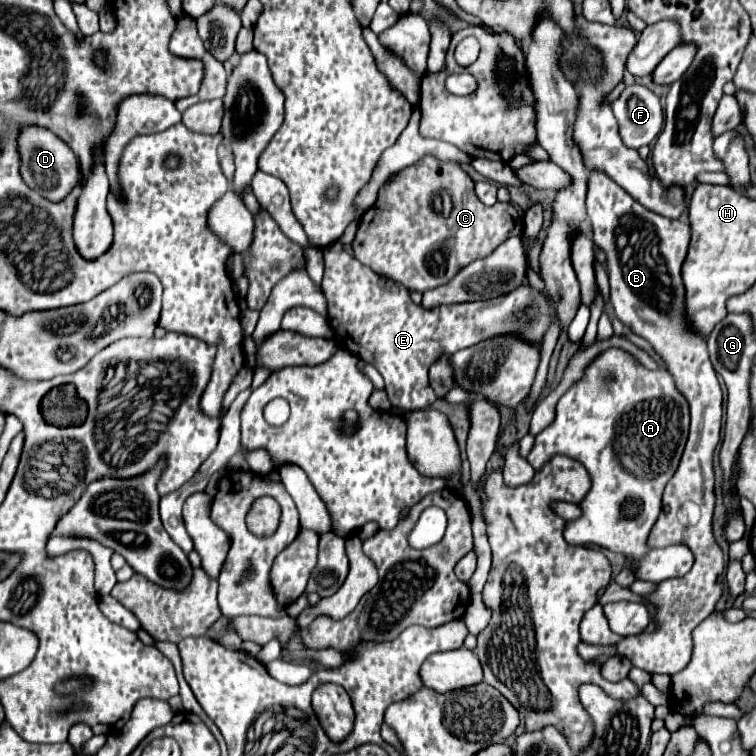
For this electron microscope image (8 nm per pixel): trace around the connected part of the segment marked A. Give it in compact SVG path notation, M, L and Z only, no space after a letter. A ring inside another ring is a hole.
M610 349L595 359L585 376L570 387L570 391L558 401L556 419L540 435L536 435L536 445L528 455L528 461L534 469L540 469L552 455L562 453L580 461L590 477L592 489L586 499L580 503L584 515L576 521L570 521L564 529L564 539L574 545L600 545L614 553L624 553L630 557L630 563L636 563L636 577L644 581L660 583L664 579L682 577L690 571L694 555L684 545L674 545L666 549L648 549L646 537L660 515L660 497L678 469L686 439L688 439L688 401L676 389L674 379L668 371L648 371L642 365L634 365L626 353L620 349Z

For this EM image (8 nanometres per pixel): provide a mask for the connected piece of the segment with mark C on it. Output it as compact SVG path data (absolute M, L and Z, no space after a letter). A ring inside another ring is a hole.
M434 155L422 157L418 163L402 169L390 181L386 181L372 209L368 209L358 223L358 233L352 243L354 257L366 267L384 277L396 279L410 291L428 291L450 281L462 267L474 259L490 255L510 235L522 233L522 217L510 203L496 203L486 207L474 193L474 181L456 161L440 161Z

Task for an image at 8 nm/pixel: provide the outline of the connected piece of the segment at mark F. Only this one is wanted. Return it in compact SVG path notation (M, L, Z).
M624 89L620 93L620 97L612 103L612 111L614 111L614 117L620 125L622 141L632 149L640 149L642 145L650 145L664 127L664 111L662 111L660 99L650 89Z

